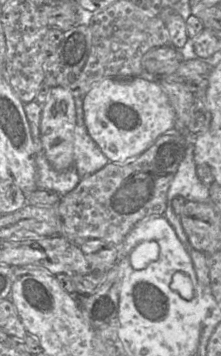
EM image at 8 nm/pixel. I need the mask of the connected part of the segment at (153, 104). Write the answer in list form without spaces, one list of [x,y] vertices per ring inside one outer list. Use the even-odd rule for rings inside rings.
[[[105,78],[83,98],[84,122],[88,134],[113,163],[134,160],[156,139],[175,127],[176,113],[159,81],[155,78]]]

